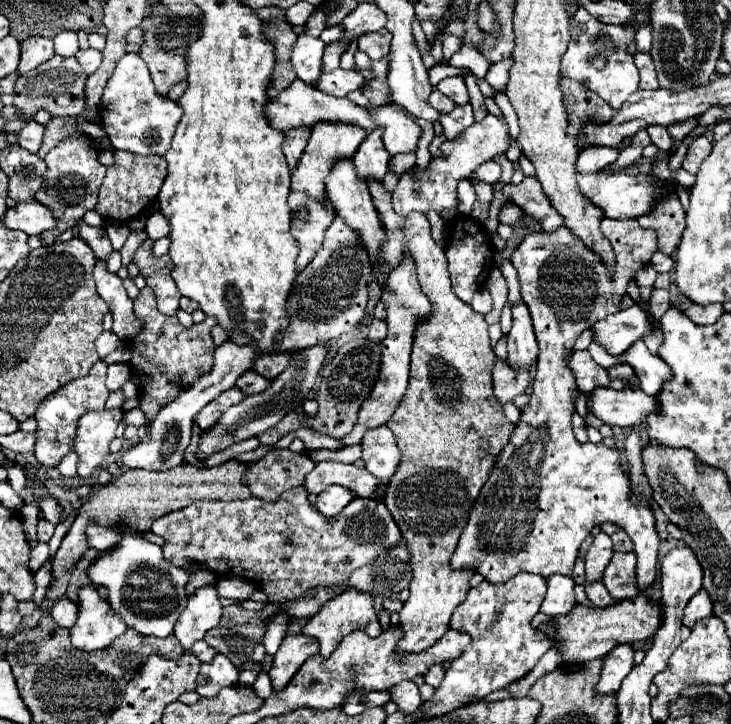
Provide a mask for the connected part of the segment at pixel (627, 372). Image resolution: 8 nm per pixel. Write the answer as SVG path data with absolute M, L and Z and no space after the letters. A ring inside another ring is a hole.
M616 365L616 367L612 367L608 371L608 375L610 375L610 379L624 379L624 381L628 381L632 389L638 387L638 379L636 379L634 371L628 365Z

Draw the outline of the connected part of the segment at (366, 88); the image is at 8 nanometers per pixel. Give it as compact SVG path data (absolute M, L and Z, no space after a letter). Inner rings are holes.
M388 57L372 61L370 71L374 73L374 77L366 79L364 85L360 89L348 93L347 98L356 105L366 107L366 109L376 109L378 105L388 105L390 103L390 97L386 97L386 91L390 93L390 89L386 85L388 65L390 65Z

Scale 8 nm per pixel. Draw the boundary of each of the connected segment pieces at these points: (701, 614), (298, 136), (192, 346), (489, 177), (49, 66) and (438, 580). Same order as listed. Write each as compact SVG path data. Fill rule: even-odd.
M700 589L692 599L690 599L690 603L686 605L686 609L684 609L684 625L688 627L688 629L692 629L700 619L708 619L708 617L712 617L714 613L712 613L712 601L710 601L710 597L708 597L708 593L704 591L704 589Z
M290 129L290 133L284 131L284 143L282 143L282 151L286 155L286 161L290 165L290 169L296 167L296 163L302 157L302 151L308 143L310 137L310 129Z
M144 287L134 301L134 313L144 321L144 329L128 341L132 349L132 359L130 365L132 369L142 375L144 373L144 383L140 387L142 393L142 405L140 409L148 415L148 419L154 419L154 413L162 409L168 401L172 401L180 391L188 389L198 377L208 373L212 369L214 361L214 341L212 341L212 327L216 325L216 319L206 317L202 323L194 325L192 329L182 329L178 323L178 317L168 317L158 311L156 307L156 297L150 287Z
M486 161L484 165L480 165L478 169L474 169L474 173L468 177L468 181L470 183L490 183L490 185L494 185L496 181L498 181L498 177L500 177L500 165L498 163L494 163L494 161Z
M54 55L50 61L42 63L38 69L32 69L28 75L18 77L14 85L14 107L20 121L34 117L40 109L48 111L50 115L70 115L76 117L84 109L84 87L86 87L86 73L78 65L76 57L60 57Z
M368 181L368 189L372 195L374 207L382 217L382 223L386 223L386 249L382 249L382 257L386 257L388 271L386 271L386 277L378 281L378 285L386 289L388 275L402 263L402 255L410 253L412 261L416 263L416 275L418 275L422 293L430 299L430 305L432 305L430 317L422 321L414 337L414 349L410 355L408 389L402 401L398 403L394 415L386 423L386 427L396 437L396 445L402 453L402 461L398 463L398 469L390 479L384 503L392 511L392 517L402 531L402 537L412 555L412 569L414 569L410 599L404 603L402 611L398 613L404 635L396 645L396 653L406 655L406 653L422 653L442 639L442 635L448 631L448 621L452 617L452 611L456 609L456 605L464 601L470 589L468 581L474 575L472 569L454 571L450 567L450 557L466 527L468 513L474 505L474 499L478 497L482 485L492 473L498 453L508 443L514 431L514 423L506 419L506 415L502 413L502 405L498 405L498 399L494 397L494 391L492 391L492 365L496 355L490 349L488 323L484 321L484 315L476 313L470 305L466 305L452 293L450 275L446 269L446 255L444 255L444 249L436 245L434 239L430 237L430 225L426 215L412 213L410 217L398 217L398 213L394 213L392 209L392 193L386 191L382 181ZM428 471L436 471L442 475L450 473L452 477L428 477Z

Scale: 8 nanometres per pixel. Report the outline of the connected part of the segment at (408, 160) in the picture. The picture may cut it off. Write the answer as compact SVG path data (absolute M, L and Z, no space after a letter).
M402 153L402 157L392 157L392 161L390 161L390 167L396 175L402 175L406 169L410 169L414 165L416 165L416 155L414 153L408 153L408 155Z

